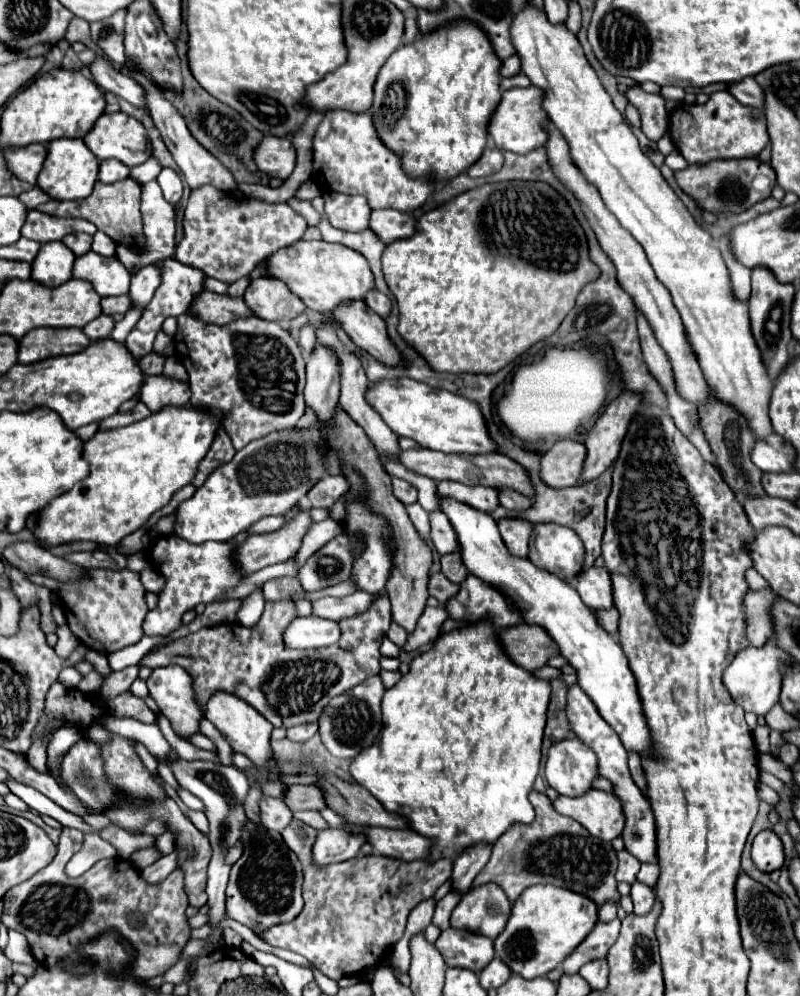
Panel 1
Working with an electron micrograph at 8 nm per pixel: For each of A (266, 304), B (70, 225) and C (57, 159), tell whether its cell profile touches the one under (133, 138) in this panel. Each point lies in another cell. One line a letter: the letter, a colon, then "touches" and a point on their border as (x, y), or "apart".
A: apart
B: apart
C: touches (90, 150)

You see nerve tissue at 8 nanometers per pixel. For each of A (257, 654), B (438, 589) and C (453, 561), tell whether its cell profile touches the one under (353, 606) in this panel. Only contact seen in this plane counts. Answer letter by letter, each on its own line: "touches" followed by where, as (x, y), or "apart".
A: touches (358, 613)
B: apart
C: apart

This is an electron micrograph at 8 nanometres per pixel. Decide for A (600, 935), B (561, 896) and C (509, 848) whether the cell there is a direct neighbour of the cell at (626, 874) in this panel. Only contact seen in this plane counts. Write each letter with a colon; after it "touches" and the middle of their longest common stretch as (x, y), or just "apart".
A: apart
B: apart
C: touches (617, 867)

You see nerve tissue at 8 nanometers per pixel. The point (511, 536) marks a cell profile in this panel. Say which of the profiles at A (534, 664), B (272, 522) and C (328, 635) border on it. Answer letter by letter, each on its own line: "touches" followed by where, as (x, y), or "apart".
A: apart
B: apart
C: apart

